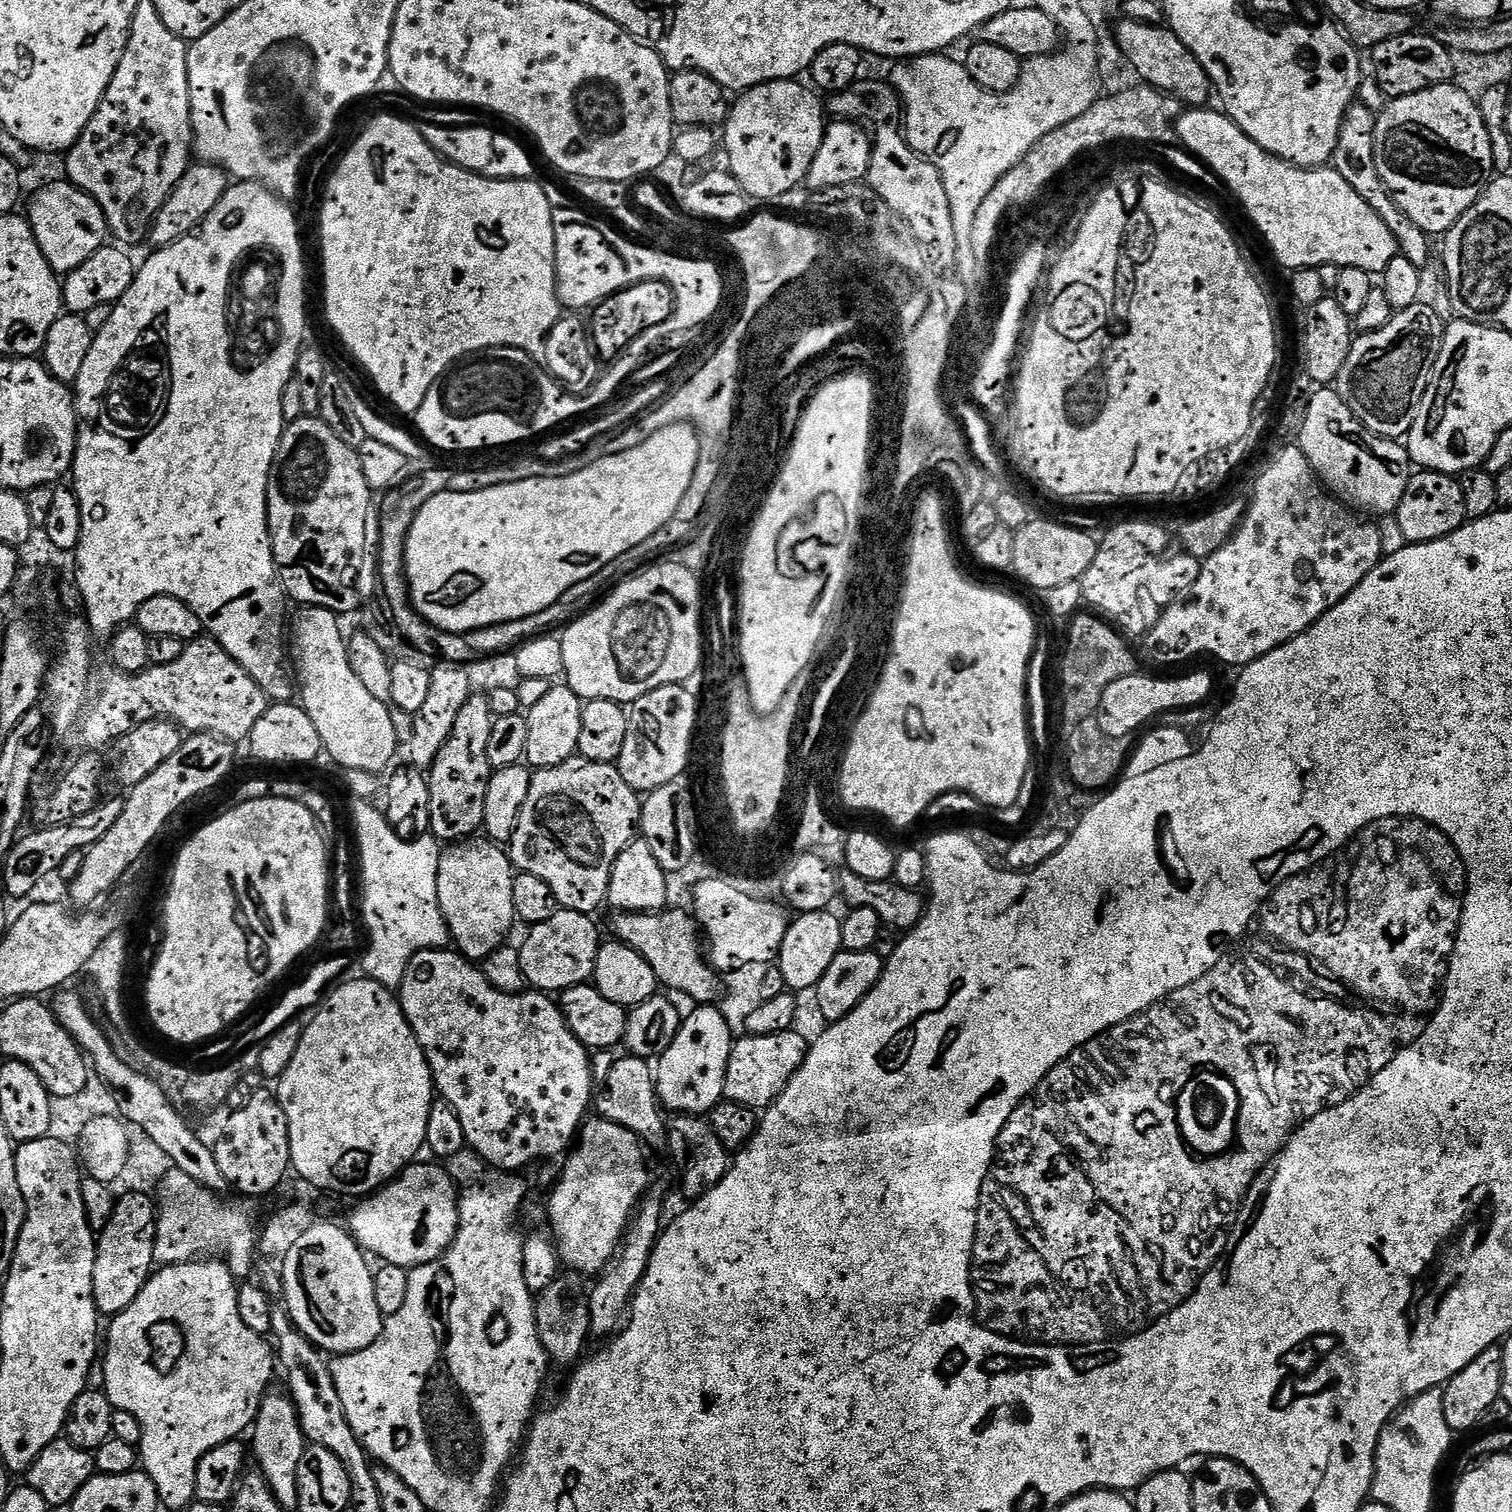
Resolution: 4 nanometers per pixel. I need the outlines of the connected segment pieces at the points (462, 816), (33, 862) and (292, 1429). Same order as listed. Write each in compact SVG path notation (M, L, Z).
M473 694L466 706L462 706L458 722L454 724L454 730L446 740L446 746L442 746L435 763L427 769L430 786L430 832L437 841L465 841L475 837L484 827L486 786L490 786L494 771L488 757L493 723L494 715L489 697Z
M101 799L95 804L89 813L80 814L73 820L66 821L62 825L52 827L41 827L33 830L29 836L21 835L12 849L8 851L8 856L2 861L4 868L4 888L12 896L28 896L47 876L55 877L63 866L66 858L75 851L85 851L94 842L106 838L106 834L122 818L124 800Z
M265 1395L260 1403L260 1409L256 1412L256 1418L252 1427L254 1434L254 1452L260 1466L261 1476L271 1488L276 1501L281 1509L288 1511L297 1509L297 1472L298 1464L302 1460L302 1454L306 1447L304 1433L300 1431L300 1417L296 1415L296 1404L291 1395L284 1396Z

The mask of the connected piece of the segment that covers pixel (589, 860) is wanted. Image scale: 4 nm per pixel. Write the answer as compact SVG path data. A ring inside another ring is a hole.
M577 754L558 766L535 769L530 794L526 794L526 806L522 806L522 814L506 848L507 856L517 873L542 878L560 908L595 913L595 908L607 901L612 867L618 854L637 839L641 807L641 797L628 785L626 778L622 778L616 764L590 762Z

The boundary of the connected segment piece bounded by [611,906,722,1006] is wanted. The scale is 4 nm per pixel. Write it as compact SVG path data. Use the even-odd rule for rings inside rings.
M672 907L659 912L620 912L613 915L616 917L612 920L611 935L630 946L630 950L638 950L638 954L650 962L657 985L664 987L665 984L665 989L685 992L697 1005L715 1005L722 996L722 980L706 959L701 927L687 907Z

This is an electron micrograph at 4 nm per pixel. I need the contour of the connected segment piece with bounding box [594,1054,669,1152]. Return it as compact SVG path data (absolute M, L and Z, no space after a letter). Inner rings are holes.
M624 1054L617 1057L610 1075L594 1100L595 1111L601 1119L612 1121L634 1133L645 1147L665 1151L668 1145L668 1128L656 1094L655 1071L645 1058Z

